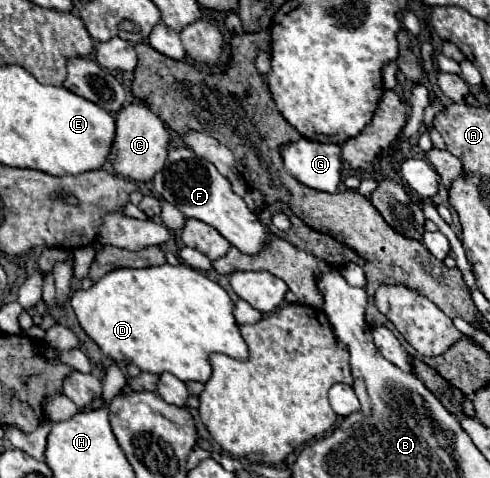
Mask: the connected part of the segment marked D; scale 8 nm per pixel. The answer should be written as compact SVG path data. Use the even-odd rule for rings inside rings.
M187 264L151 266L151 268L119 268L105 274L87 290L75 290L71 296L71 308L85 330L85 334L117 364L135 364L143 372L163 374L169 372L183 382L197 380L207 382L211 378L209 354L219 352L237 360L247 358L247 344L239 334L233 318L233 302L229 294L213 280L197 272Z

